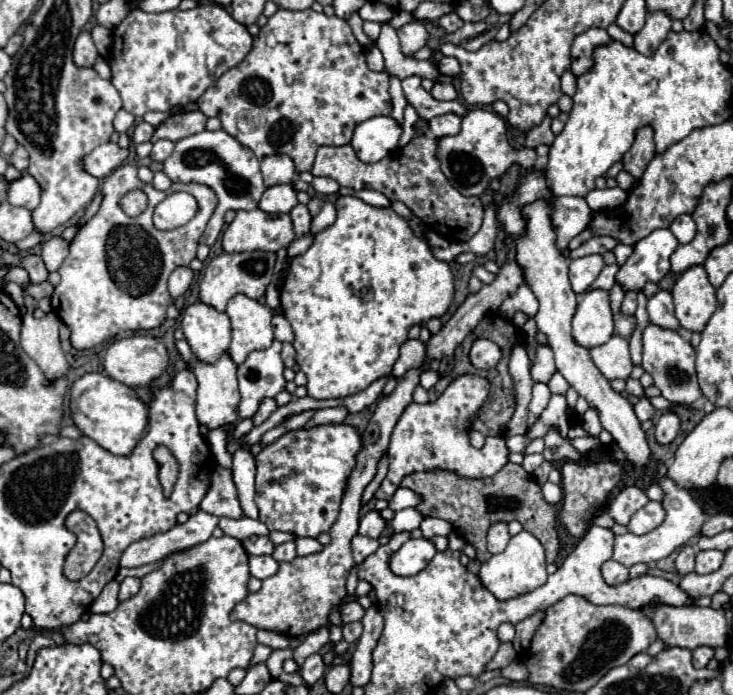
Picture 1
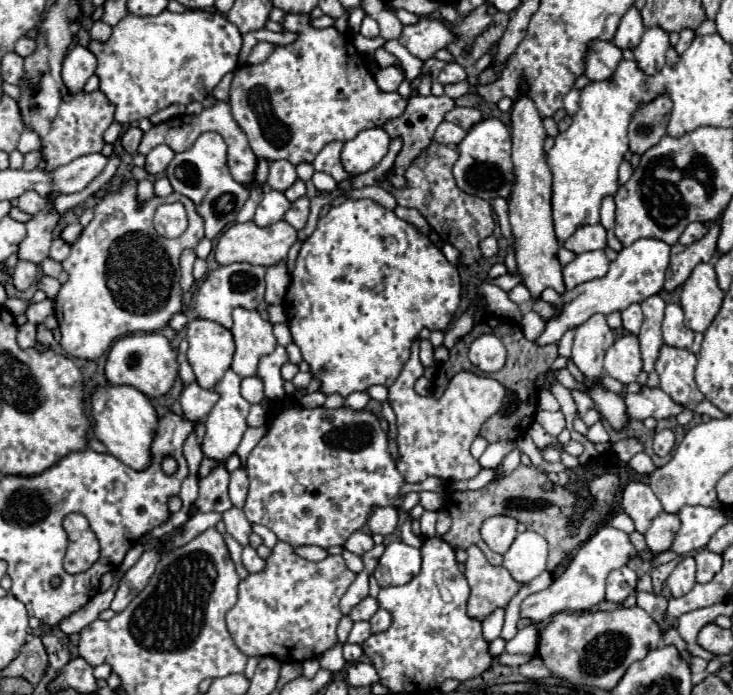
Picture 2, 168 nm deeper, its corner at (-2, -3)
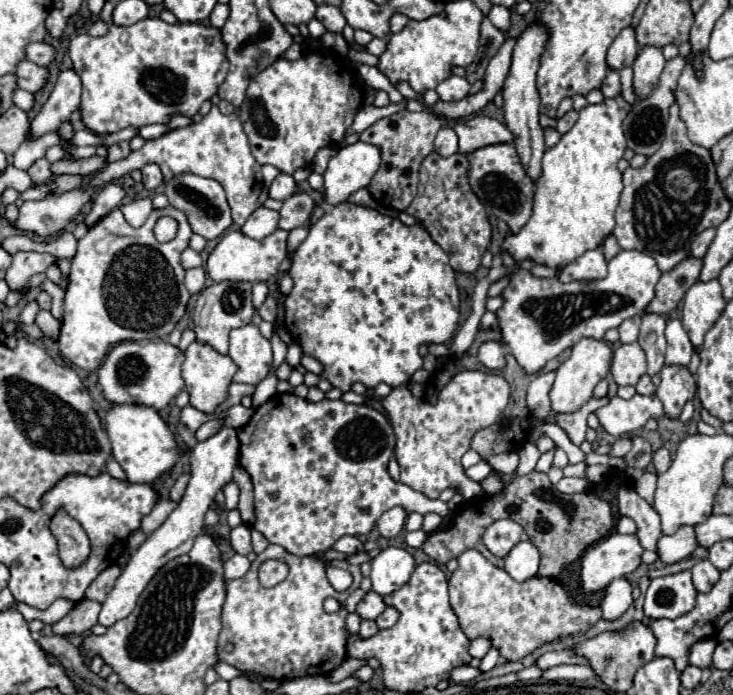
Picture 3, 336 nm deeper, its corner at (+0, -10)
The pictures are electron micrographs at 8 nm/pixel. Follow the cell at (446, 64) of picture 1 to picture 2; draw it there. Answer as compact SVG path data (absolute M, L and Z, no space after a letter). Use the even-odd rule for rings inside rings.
M449 62L437 76L437 80L445 86L445 84L455 84L467 78L467 72L457 64L457 62Z

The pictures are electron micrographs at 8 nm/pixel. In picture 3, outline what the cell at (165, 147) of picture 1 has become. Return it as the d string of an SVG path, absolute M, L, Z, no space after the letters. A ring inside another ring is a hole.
M155 163L145 165L145 167L141 169L141 173L143 173L143 185L145 185L145 189L153 191L153 189L159 189L159 187L163 185L163 175L161 175L161 169L159 169Z

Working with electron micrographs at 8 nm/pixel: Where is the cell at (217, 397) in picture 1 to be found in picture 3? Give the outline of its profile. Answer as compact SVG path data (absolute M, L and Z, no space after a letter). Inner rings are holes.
M223 427L219 433L215 433L207 441L197 443L197 447L191 451L191 457L189 457L191 479L189 479L183 499L179 501L175 511L165 519L165 523L145 539L145 543L131 555L129 563L123 567L123 573L119 575L113 591L107 595L103 609L99 613L101 625L111 627L119 619L125 619L133 611L133 607L137 605L137 599L143 593L145 585L151 581L151 577L165 563L169 563L171 559L175 559L179 555L185 555L193 547L195 537L203 533L205 513L213 507L217 491L223 489L231 481L233 469L237 467L237 459L239 459L239 441L237 441L237 431L231 427Z

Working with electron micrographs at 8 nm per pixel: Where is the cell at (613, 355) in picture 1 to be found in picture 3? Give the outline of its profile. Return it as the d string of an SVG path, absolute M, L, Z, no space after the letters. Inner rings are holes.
M639 343L621 345L613 355L611 373L617 385L637 385L639 377L647 371L645 351L641 351Z

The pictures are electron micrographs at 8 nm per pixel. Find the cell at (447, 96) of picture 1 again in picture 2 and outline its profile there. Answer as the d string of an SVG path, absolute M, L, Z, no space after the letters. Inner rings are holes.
M433 94L431 96L411 96L403 116L399 116L399 118L395 118L395 120L391 120L391 122L381 126L391 138L397 138L397 136L403 138L403 148L401 148L395 164L393 164L393 174L389 176L393 186L399 188L399 186L405 184L405 178L403 178L405 168L413 162L413 158L417 158L417 154L423 148L427 148L433 142L433 134L435 134L437 126L443 122L445 112L449 112L451 108L455 108L455 100L451 100L449 96L433 96Z

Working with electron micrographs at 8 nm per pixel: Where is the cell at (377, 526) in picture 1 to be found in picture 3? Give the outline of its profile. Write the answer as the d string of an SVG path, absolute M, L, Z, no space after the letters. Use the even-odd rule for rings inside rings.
M393 507L389 511L385 511L379 521L377 521L377 529L383 537L391 539L391 537L397 537L401 533L401 529L405 527L405 509L403 507Z

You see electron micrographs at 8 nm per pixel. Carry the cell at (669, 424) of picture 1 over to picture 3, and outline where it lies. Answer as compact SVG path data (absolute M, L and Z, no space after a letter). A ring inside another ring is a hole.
M661 447L661 449L653 455L653 467L655 467L655 473L657 473L657 475L665 473L665 471L669 469L669 465L671 465L671 455L669 455L669 451L667 451L665 447Z

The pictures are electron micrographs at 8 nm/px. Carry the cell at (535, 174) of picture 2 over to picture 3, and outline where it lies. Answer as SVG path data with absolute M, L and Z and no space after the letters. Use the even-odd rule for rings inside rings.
M539 21L531 23L519 37L513 49L513 61L511 61L511 71L505 79L503 85L503 111L505 111L505 125L509 131L515 135L515 149L517 155L521 157L521 163L531 179L539 179L541 175L541 157L545 153L545 143L543 143L543 129L539 125L539 93L535 85L535 75L541 63L541 53L545 51L545 45L549 41L547 27Z

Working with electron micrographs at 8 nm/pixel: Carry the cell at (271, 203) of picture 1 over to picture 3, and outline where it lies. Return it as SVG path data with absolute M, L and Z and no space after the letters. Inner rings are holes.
M259 207L245 221L245 225L241 227L241 233L251 237L251 239L255 239L255 241L261 241L261 239L265 239L267 235L271 235L277 229L277 221L279 221L279 213L277 211Z

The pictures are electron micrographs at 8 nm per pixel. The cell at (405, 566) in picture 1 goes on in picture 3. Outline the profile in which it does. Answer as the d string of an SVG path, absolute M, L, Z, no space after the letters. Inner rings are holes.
M401 547L383 549L371 563L371 583L373 591L379 595L389 595L403 587L415 569L413 557Z

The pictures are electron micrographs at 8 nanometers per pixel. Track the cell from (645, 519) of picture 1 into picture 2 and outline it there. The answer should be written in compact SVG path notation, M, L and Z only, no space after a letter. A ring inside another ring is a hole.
M661 512L645 532L645 542L653 552L665 552L671 546L671 540L675 532L679 530L679 518L677 514Z

